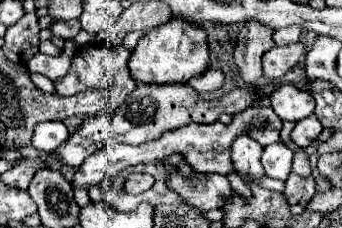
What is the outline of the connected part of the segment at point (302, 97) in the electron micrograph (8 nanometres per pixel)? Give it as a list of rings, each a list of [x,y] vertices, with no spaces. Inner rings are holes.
[[[292,84],[278,86],[270,96],[270,104],[282,120],[290,120],[290,122],[298,122],[314,112],[312,94],[306,90],[298,90]]]

